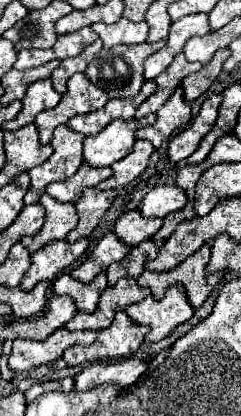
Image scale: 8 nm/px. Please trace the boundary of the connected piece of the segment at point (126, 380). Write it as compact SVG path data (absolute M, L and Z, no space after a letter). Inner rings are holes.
M124 358L118 362L92 362L76 376L76 390L90 390L100 384L118 384L128 388L140 380L148 364L138 358Z

